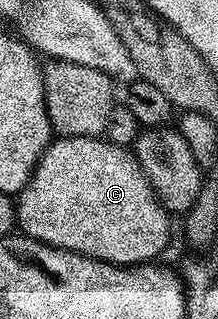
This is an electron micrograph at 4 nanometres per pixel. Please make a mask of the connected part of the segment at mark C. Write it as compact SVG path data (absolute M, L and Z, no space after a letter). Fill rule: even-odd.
M57 137L41 154L33 176L16 196L16 226L30 239L104 263L136 265L156 260L169 243L170 212L157 200L136 154L104 137Z

